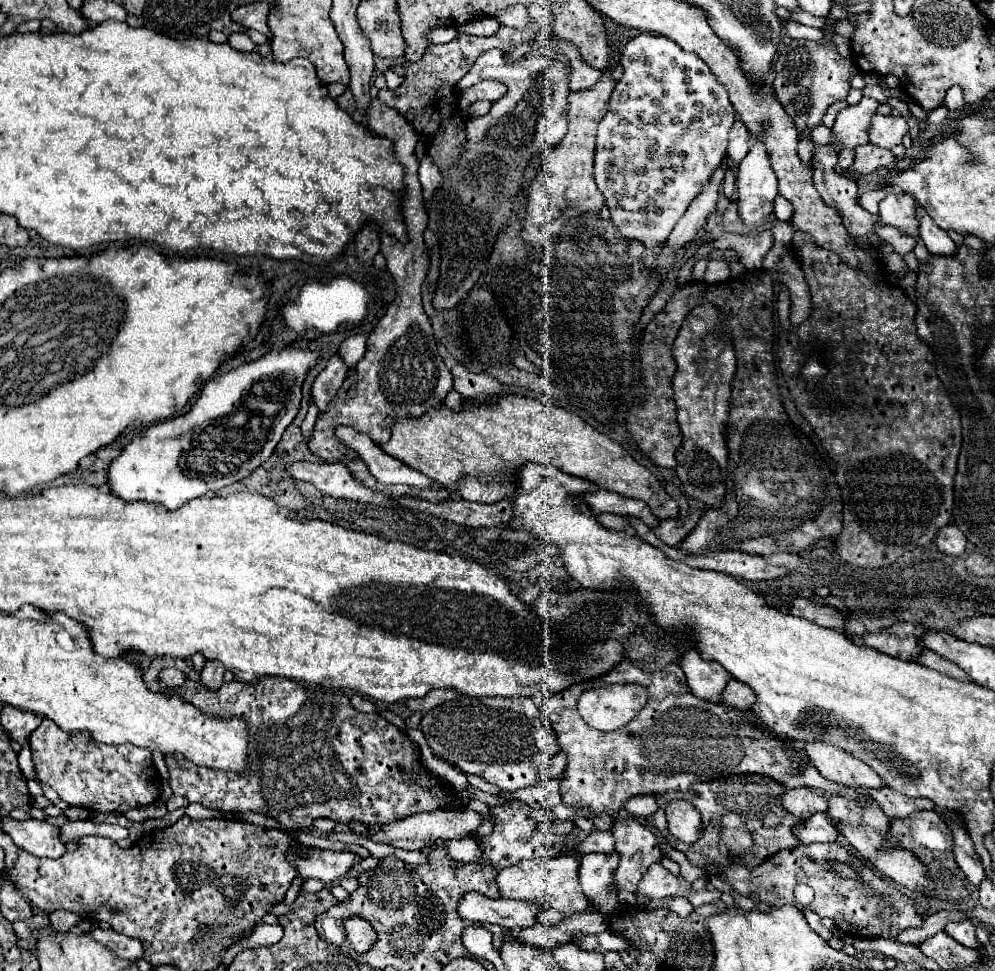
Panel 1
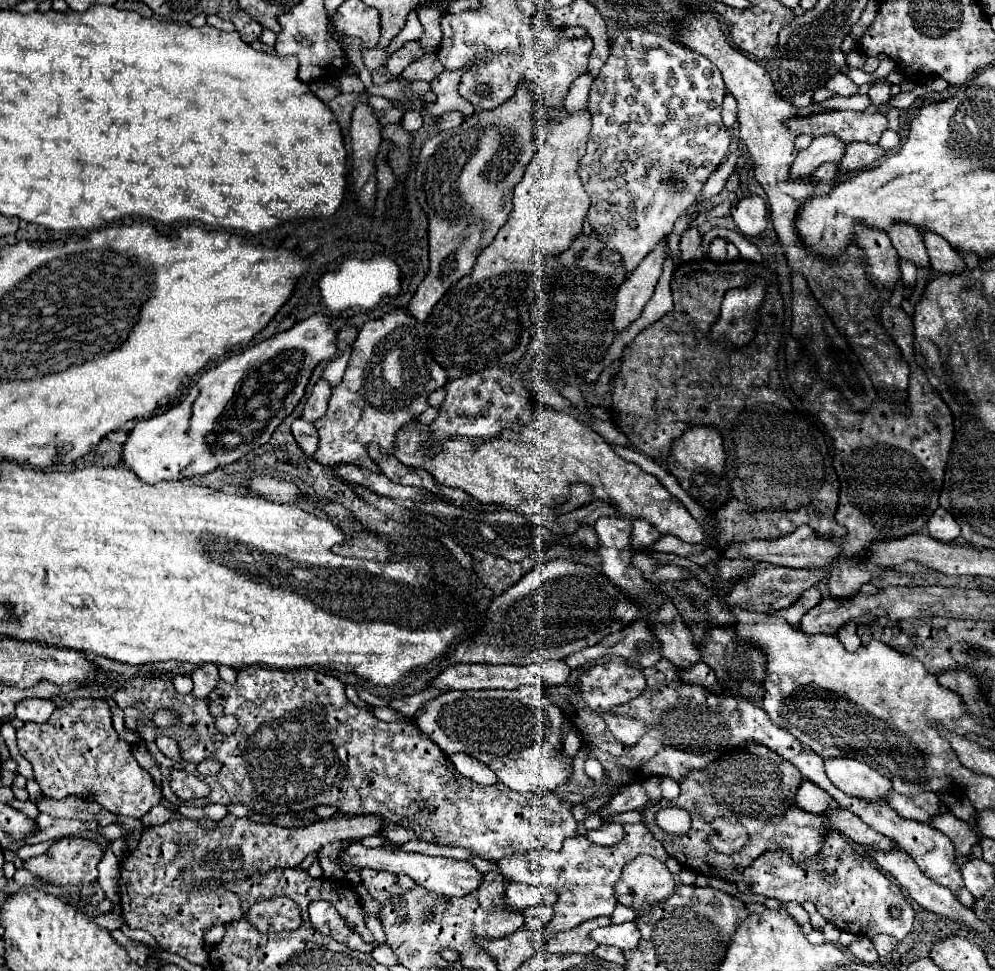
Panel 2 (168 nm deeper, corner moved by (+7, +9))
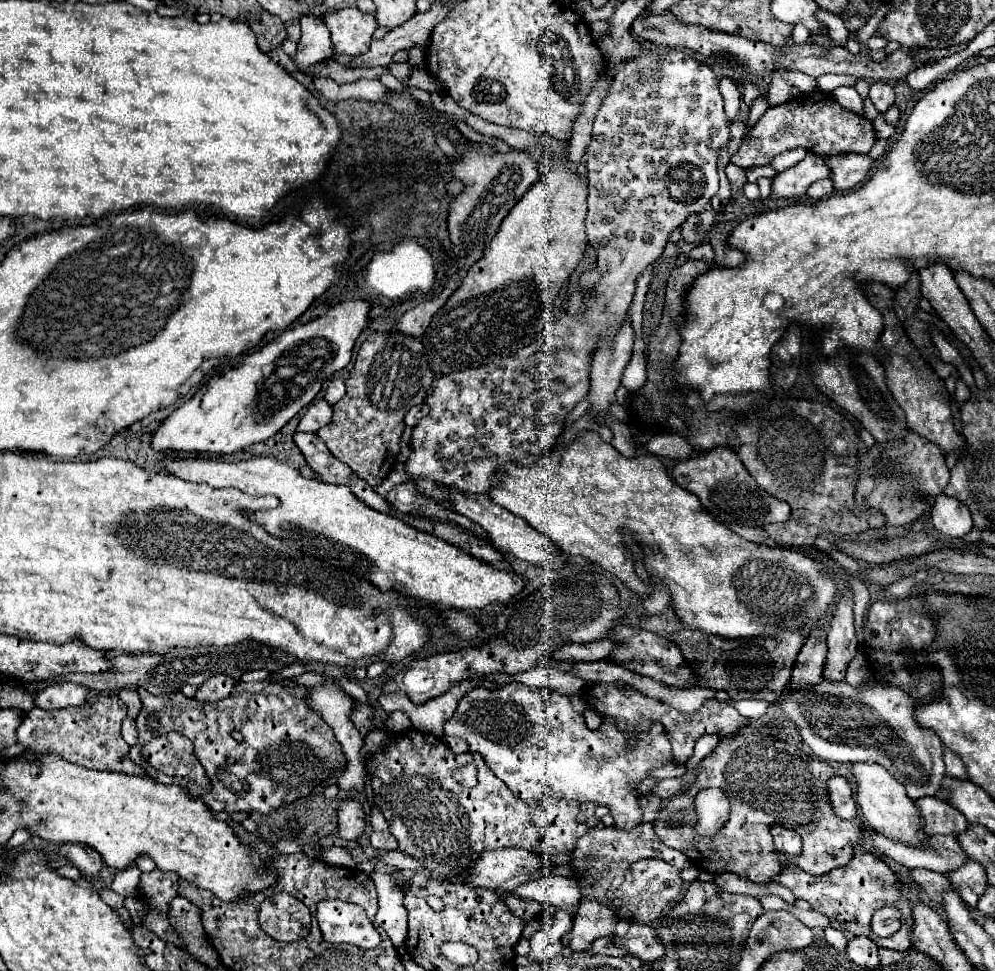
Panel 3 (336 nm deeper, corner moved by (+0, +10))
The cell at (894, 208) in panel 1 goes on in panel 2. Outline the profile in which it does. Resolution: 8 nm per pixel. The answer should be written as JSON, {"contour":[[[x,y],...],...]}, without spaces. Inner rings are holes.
{"contour":[[[897,222],[895,226],[891,226],[891,230],[887,234],[889,234],[889,238],[901,258],[913,260],[917,266],[929,268],[927,248],[925,248],[923,238],[917,228],[909,226],[907,222]]]}

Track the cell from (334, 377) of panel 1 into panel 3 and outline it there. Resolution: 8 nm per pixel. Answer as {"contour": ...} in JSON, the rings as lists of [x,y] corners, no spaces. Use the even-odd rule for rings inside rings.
{"contour":[[[318,399],[302,415],[302,419],[298,423],[298,431],[302,431],[302,433],[316,433],[320,427],[328,425],[330,419],[332,419],[332,407],[324,399]]]}

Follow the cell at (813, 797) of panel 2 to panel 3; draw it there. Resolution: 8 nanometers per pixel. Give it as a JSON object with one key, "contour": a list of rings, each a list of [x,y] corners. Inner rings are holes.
{"contour":[[[838,775],[832,777],[828,781],[828,793],[830,793],[830,801],[832,801],[834,811],[842,819],[854,819],[858,815],[854,789],[852,789],[852,785],[844,777],[838,777]]]}

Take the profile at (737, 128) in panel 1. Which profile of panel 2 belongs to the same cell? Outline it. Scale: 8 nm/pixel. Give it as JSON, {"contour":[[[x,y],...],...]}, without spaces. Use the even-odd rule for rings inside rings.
{"contour":[[[727,94],[723,100],[723,124],[731,128],[735,122],[737,122],[737,100],[731,94]]]}

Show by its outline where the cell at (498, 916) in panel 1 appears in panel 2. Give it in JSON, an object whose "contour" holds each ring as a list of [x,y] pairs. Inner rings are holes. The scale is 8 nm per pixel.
{"contour":[[[513,882],[505,886],[503,896],[505,896],[507,908],[511,908],[515,912],[523,912],[525,908],[531,908],[537,904],[553,906],[557,902],[557,894],[549,888],[529,886],[529,884],[513,884]]]}

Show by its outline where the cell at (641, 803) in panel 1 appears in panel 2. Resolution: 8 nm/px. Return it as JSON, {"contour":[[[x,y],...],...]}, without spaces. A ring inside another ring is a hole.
{"contour":[[[656,776],[647,778],[647,780],[643,782],[643,788],[645,788],[647,796],[651,798],[651,802],[659,801],[662,798],[659,782],[660,778]]]}

